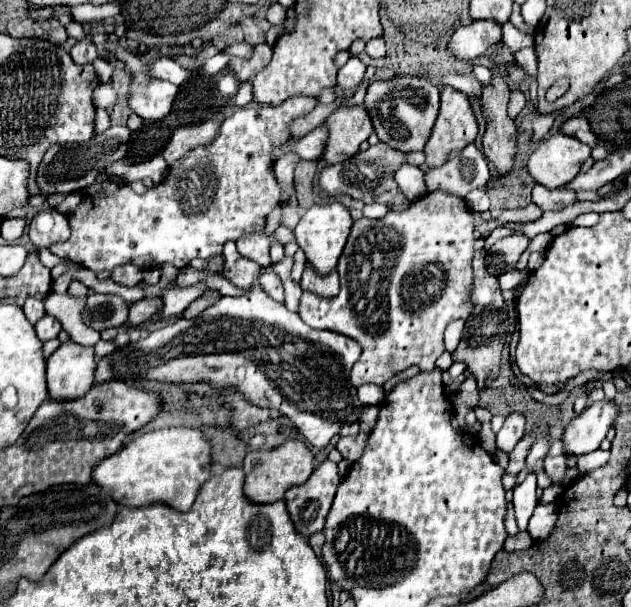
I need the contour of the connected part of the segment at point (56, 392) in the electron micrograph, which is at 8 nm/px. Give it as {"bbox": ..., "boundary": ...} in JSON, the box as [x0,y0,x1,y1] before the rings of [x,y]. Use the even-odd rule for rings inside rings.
{"bbox":[47,341,95,401],"boundary":[[[73,341],[63,343],[47,359],[47,389],[51,399],[73,401],[85,397],[93,387],[95,353],[93,347],[83,347]]]}

